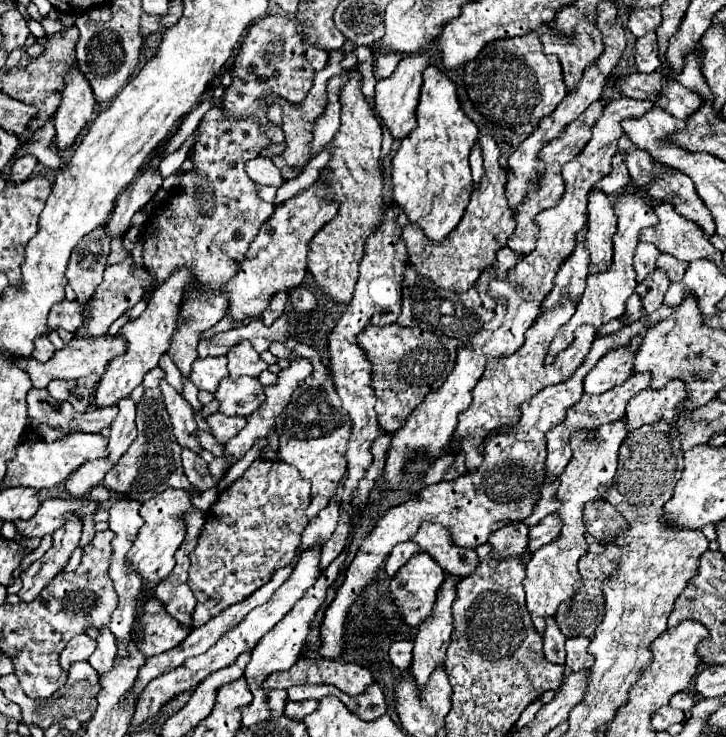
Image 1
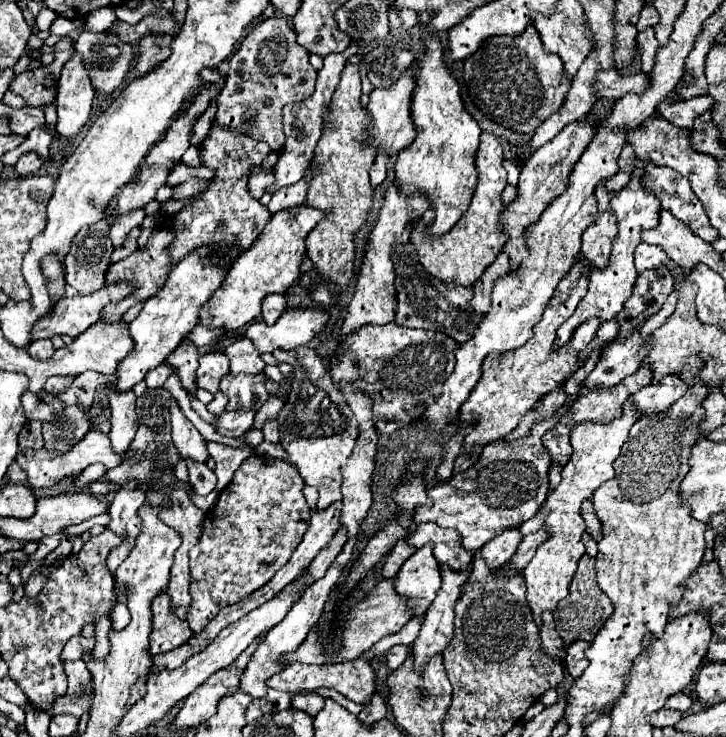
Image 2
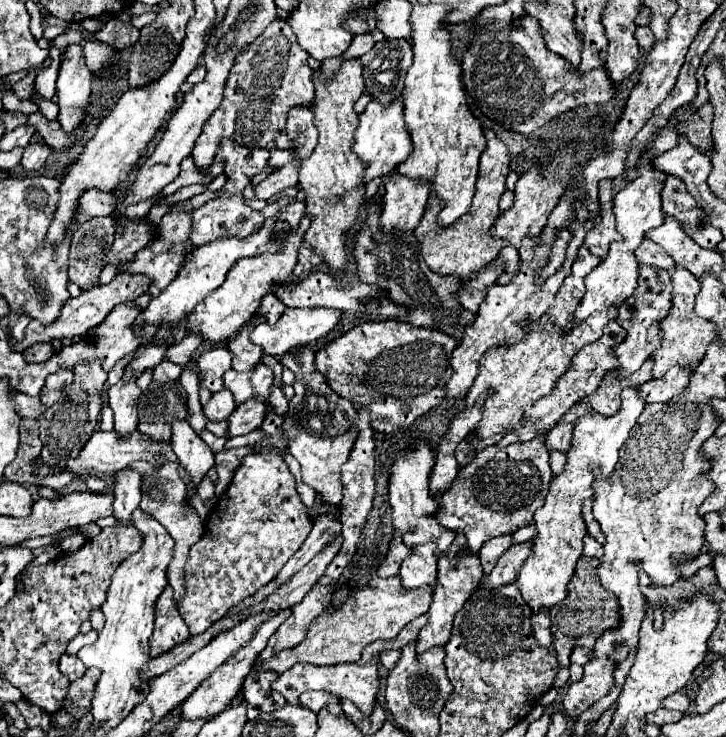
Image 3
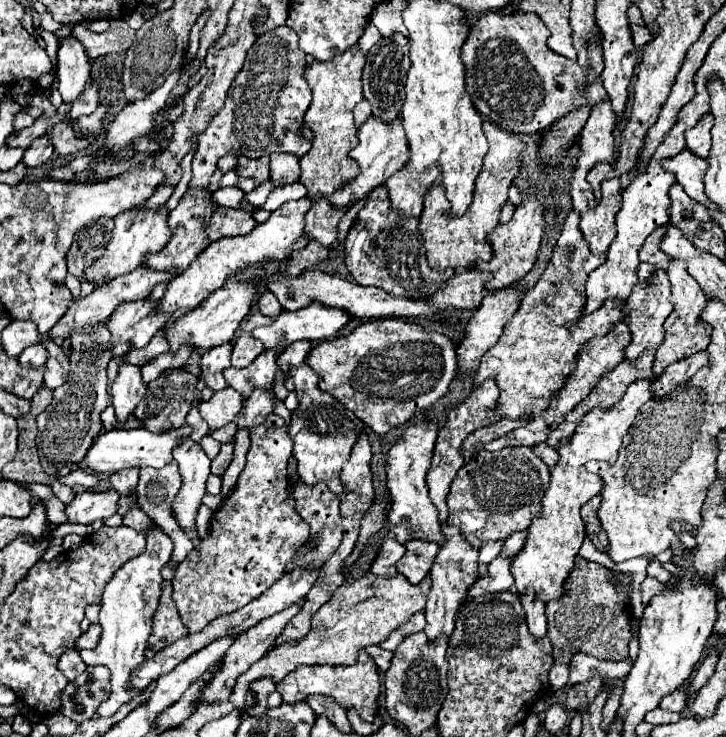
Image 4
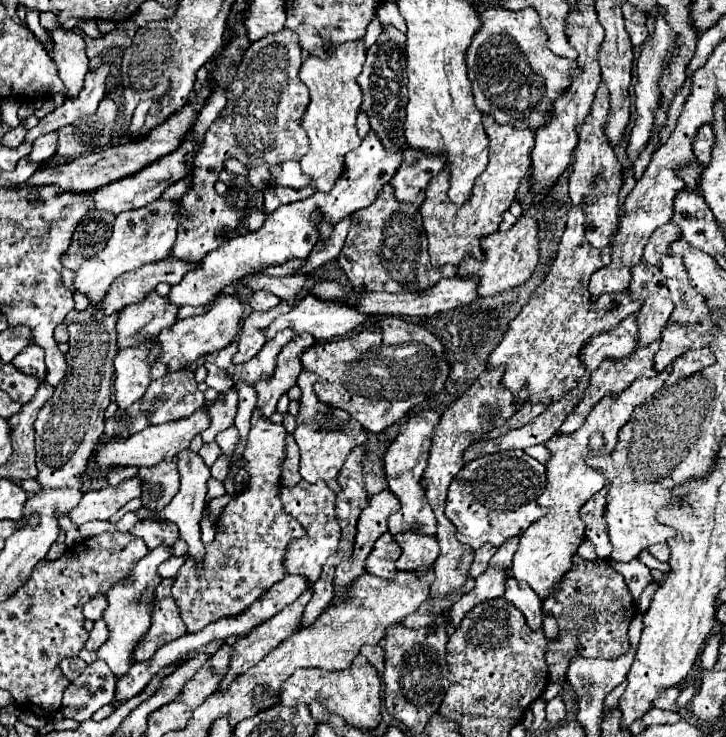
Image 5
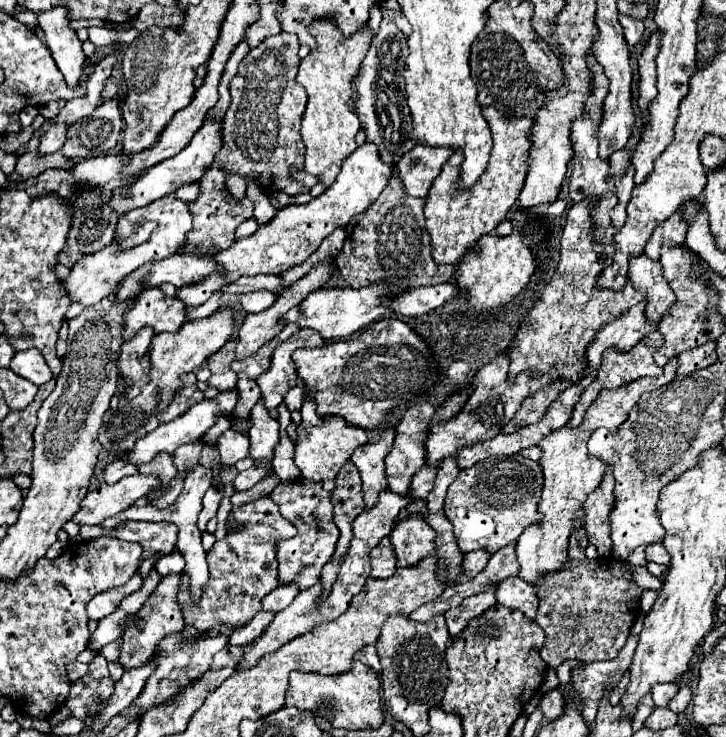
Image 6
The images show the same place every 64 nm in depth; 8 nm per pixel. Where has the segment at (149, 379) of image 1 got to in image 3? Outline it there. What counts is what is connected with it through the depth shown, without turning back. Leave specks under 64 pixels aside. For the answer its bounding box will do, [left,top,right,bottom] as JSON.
[154,362,182,382]

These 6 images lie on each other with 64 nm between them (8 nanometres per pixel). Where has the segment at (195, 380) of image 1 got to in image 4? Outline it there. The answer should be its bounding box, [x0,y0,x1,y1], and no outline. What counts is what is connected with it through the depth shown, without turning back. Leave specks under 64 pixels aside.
[200,344,232,392]

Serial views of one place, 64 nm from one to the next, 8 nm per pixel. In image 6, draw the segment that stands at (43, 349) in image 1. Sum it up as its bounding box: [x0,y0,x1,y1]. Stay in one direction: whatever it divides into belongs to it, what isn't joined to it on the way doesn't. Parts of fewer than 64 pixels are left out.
[10,348,52,386]

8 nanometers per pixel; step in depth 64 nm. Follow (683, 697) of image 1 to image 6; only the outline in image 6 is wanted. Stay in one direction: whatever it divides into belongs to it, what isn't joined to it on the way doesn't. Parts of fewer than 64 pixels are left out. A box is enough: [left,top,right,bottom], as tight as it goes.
[652,682,678,706]

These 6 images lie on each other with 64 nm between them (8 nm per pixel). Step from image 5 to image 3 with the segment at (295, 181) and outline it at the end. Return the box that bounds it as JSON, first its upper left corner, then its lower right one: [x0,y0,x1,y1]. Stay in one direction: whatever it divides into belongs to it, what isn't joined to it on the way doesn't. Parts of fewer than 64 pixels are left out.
[270,150,294,172]

